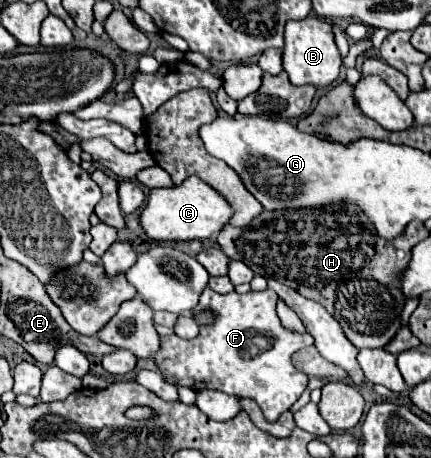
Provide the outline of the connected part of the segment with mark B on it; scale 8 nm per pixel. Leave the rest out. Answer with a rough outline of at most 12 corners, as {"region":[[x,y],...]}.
{"region":[[327,20],[285,26],[283,68],[295,86],[329,86],[341,54]]}

